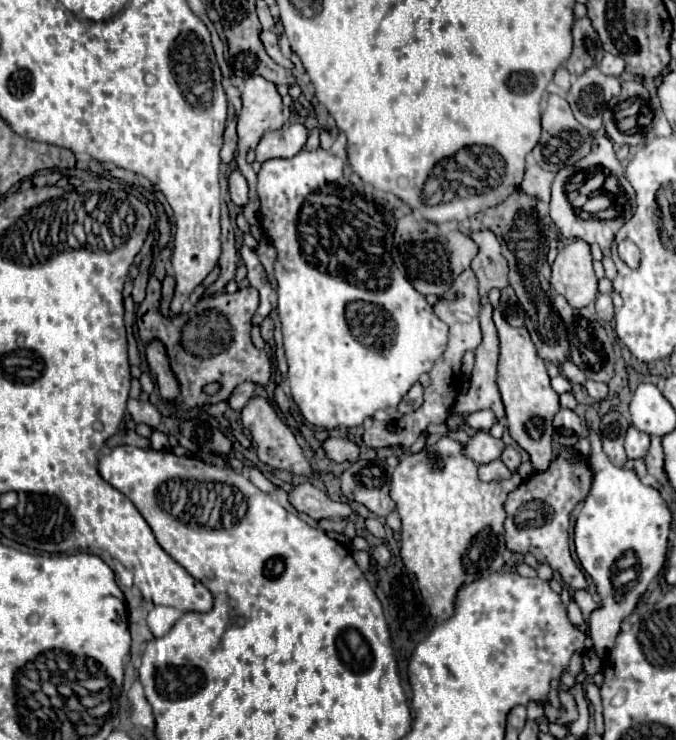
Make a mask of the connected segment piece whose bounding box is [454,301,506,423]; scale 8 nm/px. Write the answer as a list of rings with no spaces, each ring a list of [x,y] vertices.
[[[482,303],[480,309],[480,327],[482,343],[476,349],[476,363],[470,377],[470,389],[464,395],[458,395],[454,411],[466,413],[466,407],[490,407],[500,423],[504,423],[504,405],[496,387],[496,365],[498,365],[498,335],[492,321],[492,305]]]

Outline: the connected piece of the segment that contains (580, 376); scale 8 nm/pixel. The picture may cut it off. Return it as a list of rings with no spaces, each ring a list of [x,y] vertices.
[[[566,361],[566,363],[562,363],[562,367],[560,367],[560,373],[564,375],[564,377],[568,377],[570,381],[576,381],[576,383],[584,383],[586,381],[586,377],[584,377],[584,373],[572,363],[572,361]]]

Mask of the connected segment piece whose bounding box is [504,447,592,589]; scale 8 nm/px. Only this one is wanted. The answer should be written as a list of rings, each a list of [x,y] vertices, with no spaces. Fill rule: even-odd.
[[[564,447],[558,457],[550,463],[550,469],[542,473],[532,473],[528,479],[520,483],[518,489],[514,489],[504,509],[508,513],[506,517],[506,547],[514,553],[526,555],[532,553],[540,563],[550,565],[556,573],[560,573],[562,583],[572,589],[586,589],[586,579],[580,569],[576,569],[576,563],[570,557],[568,549],[568,519],[570,511],[588,497],[592,487],[592,469],[588,461],[574,451],[572,447]]]

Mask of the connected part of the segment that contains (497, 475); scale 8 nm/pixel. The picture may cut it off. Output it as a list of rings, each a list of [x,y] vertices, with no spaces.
[[[494,459],[490,463],[478,465],[478,475],[482,481],[494,481],[494,479],[508,479],[510,477],[510,469],[500,461]]]

